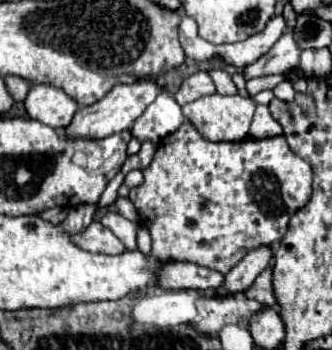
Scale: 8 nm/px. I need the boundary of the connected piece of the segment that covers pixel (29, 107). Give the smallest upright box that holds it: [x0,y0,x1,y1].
[24,84,80,128]

